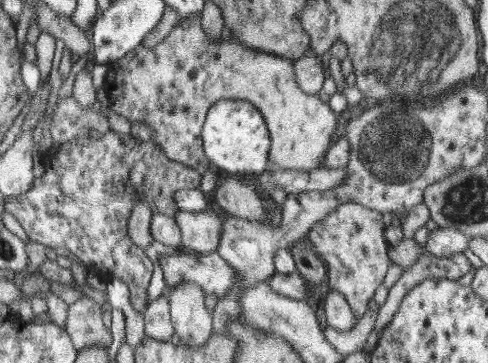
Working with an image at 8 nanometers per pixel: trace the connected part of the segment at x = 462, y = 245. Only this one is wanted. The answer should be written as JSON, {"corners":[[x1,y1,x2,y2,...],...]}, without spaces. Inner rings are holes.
{"corners":[[438,227,429,232,424,251,435,257,449,258,455,253,464,253,464,250,469,248,469,240,471,236,461,231]]}

